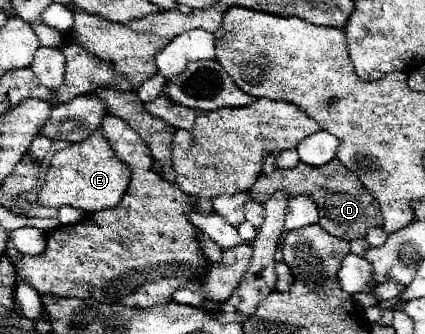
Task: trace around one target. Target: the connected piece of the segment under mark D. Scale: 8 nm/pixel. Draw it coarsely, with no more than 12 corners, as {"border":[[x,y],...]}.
{"border":[[338,158],[260,174],[256,202],[310,196],[332,236],[382,226],[376,198]]}

